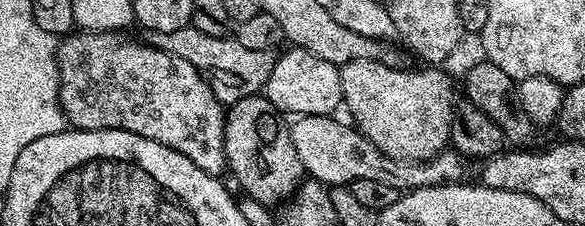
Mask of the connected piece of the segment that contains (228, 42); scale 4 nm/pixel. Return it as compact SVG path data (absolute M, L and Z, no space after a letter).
M189 26L161 33L157 37L156 44L165 52L192 62L192 66L196 66L196 70L212 85L218 95L218 101L223 106L232 105L244 96L259 95L266 87L268 74L272 74L272 66L276 59L274 52L248 50L245 46L240 46L237 38L230 36L212 38L212 34L200 34L200 30Z

